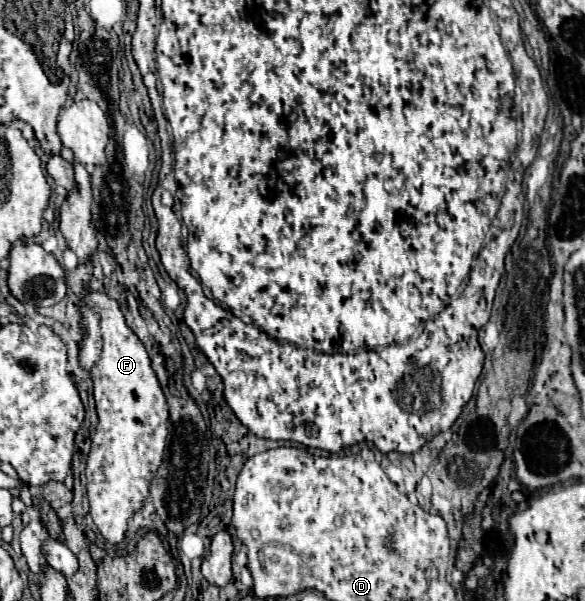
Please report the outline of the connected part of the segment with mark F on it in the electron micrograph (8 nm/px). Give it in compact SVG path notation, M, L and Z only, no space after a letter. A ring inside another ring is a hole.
M90 292L80 308L82 312L82 326L86 330L84 342L80 344L80 366L90 372L94 382L94 400L98 410L98 428L92 440L92 450L88 454L86 464L86 482L88 482L88 500L90 500L90 514L100 530L100 534L110 544L120 544L124 540L128 520L132 514L144 508L148 500L148 488L156 470L162 462L166 436L168 436L168 404L156 372L150 366L148 352L138 336L126 326L124 314L116 300L108 298L104 292Z

